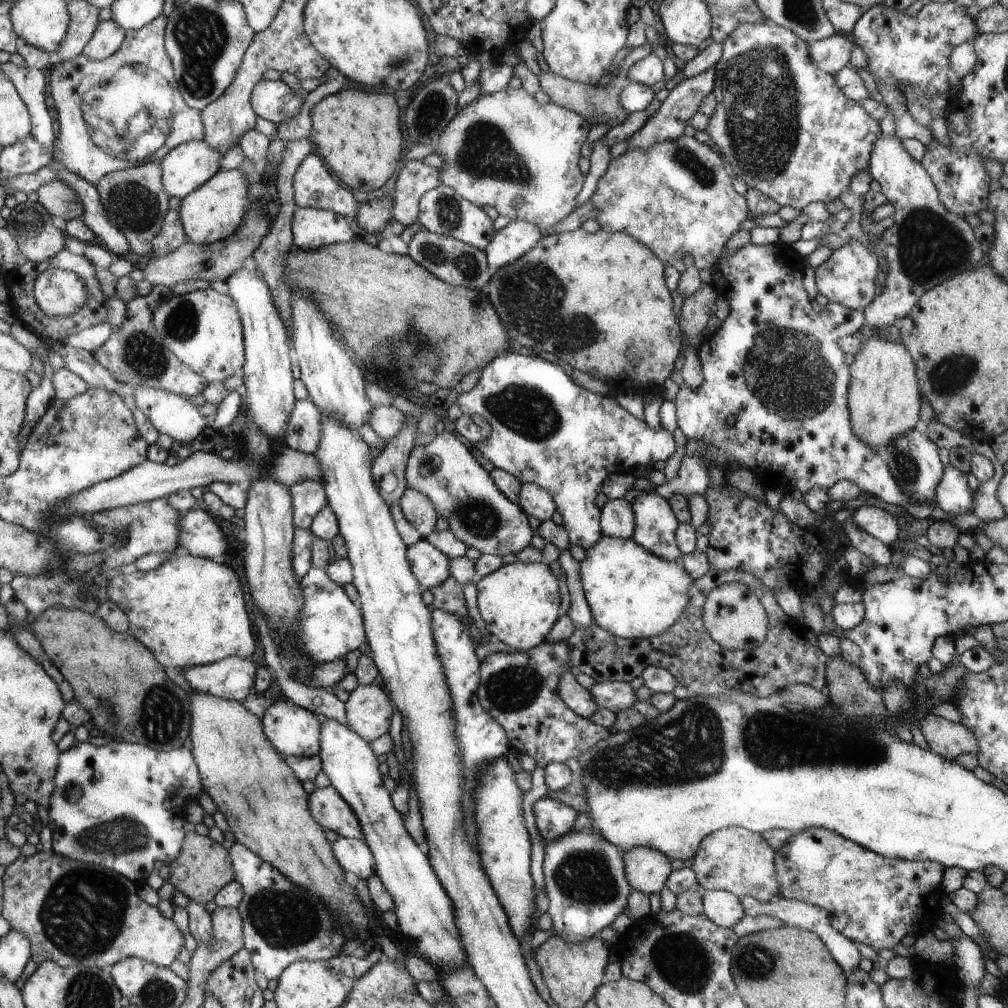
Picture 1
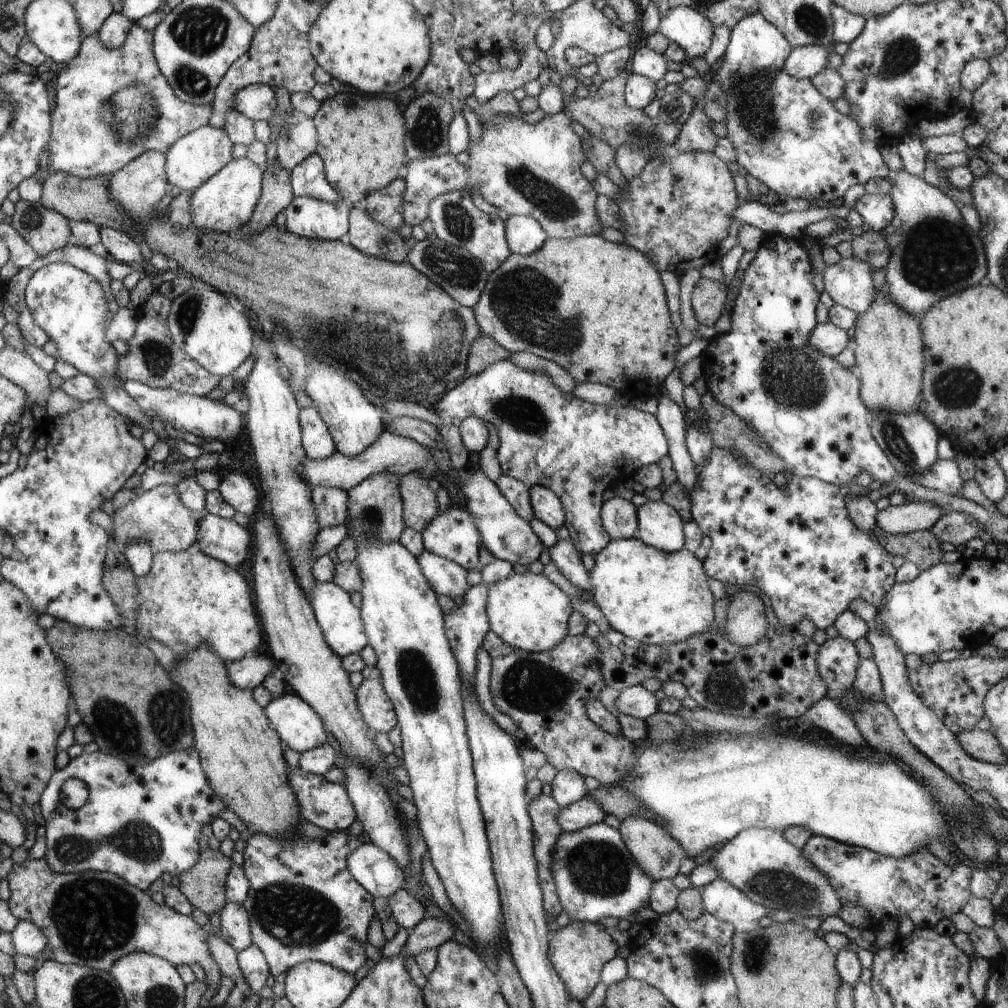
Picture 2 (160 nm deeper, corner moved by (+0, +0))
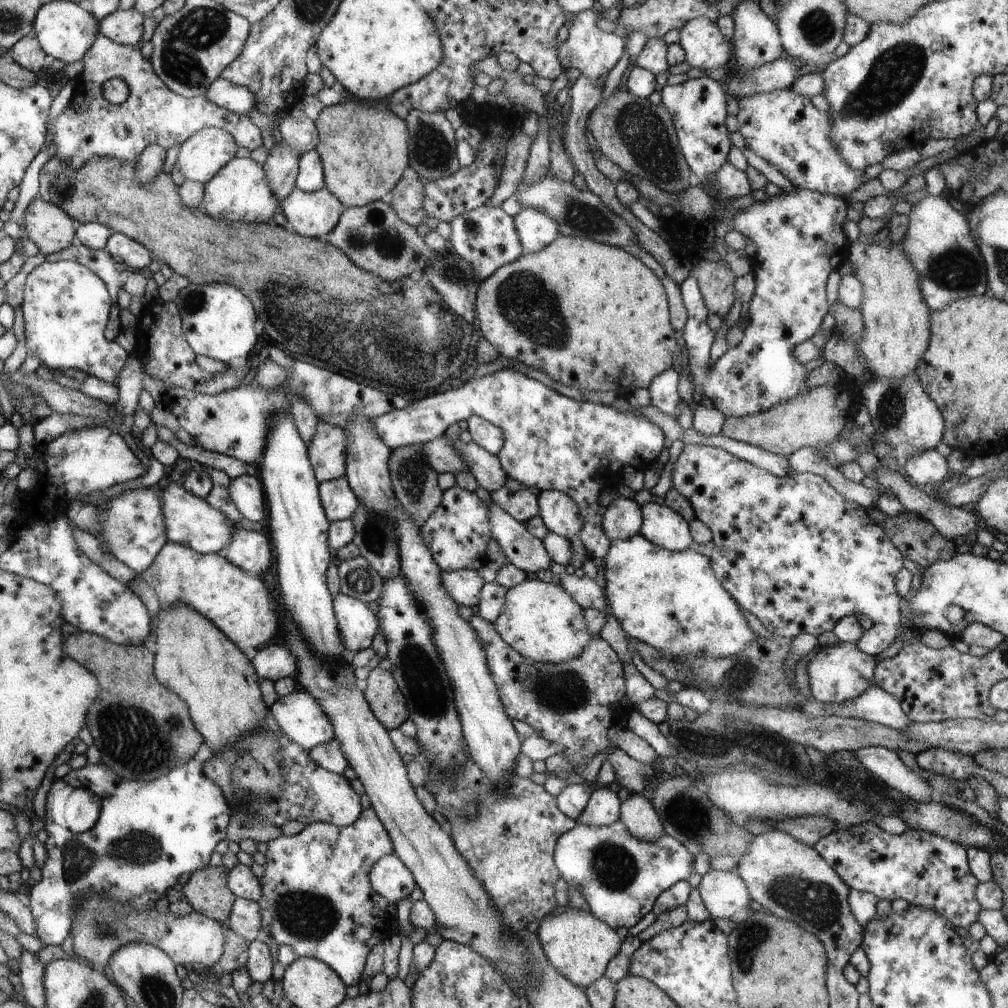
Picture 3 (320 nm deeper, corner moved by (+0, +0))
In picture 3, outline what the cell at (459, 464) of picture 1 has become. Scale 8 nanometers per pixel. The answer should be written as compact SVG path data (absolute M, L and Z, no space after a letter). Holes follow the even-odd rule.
M496 503L489 506L492 536L502 547L507 559L528 576L540 570L548 570L553 558L543 540L532 536L524 523L512 518Z

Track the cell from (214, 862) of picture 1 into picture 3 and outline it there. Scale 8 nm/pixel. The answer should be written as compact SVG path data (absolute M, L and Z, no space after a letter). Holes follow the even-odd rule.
M221 864L219 867L208 865L191 872L188 883L181 890L194 911L226 922L237 899L227 884L228 871Z

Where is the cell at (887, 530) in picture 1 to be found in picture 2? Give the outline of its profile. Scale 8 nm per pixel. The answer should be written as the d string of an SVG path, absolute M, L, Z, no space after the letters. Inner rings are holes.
M910 501L879 510L875 519L877 526L885 533L899 535L914 531L930 531L944 513L944 509L938 503Z

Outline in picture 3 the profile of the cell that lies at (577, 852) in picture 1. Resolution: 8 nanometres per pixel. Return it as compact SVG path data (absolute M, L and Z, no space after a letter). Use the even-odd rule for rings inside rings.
M620 819L614 824L604 826L594 826L576 822L575 826L558 840L558 846L555 848L555 863L559 869L560 876L563 877L566 884L576 886L576 888L580 890L582 896L584 896L586 902L588 902L588 906L590 906L590 912L595 917L599 917L601 921L611 925L612 928L617 929L623 926L629 929L634 926L645 914L648 914L648 912L653 909L654 901L662 892L677 882L685 881L686 878L692 874L692 871L695 870L695 857L692 856L692 853L683 844L680 844L679 840L669 837L666 834L659 836L653 841L640 839L639 837L635 837L631 832L628 832L626 825Z

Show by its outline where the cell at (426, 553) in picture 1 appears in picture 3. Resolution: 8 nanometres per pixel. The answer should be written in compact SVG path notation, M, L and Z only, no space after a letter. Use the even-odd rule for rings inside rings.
M462 569L457 571L442 571L443 585L455 601L462 606L478 606L485 580L478 571Z

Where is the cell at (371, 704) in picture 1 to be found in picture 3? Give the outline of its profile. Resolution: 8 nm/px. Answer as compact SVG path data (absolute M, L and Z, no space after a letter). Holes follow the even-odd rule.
M374 667L362 684L362 691L375 715L389 730L410 718L407 697L390 671Z

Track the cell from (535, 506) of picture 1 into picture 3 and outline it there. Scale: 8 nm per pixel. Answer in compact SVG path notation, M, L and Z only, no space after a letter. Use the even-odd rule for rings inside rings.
M555 490L540 491L537 501L539 517L550 532L570 540L583 531L582 512L571 496Z

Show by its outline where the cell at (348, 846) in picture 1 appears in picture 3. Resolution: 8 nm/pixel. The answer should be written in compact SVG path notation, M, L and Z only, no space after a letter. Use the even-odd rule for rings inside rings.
M394 854L379 858L367 873L375 891L393 903L410 897L418 888L413 872Z

